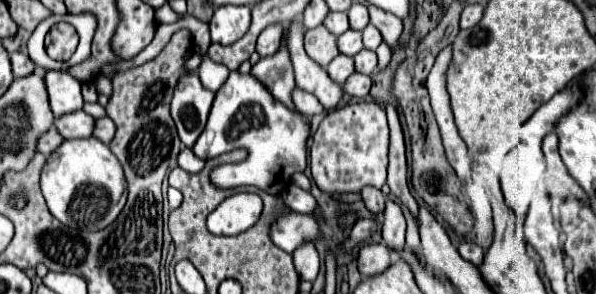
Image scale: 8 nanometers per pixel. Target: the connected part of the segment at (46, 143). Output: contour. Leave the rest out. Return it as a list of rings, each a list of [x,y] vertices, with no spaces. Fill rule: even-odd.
[[[51,127],[49,131],[45,131],[41,137],[39,137],[39,143],[37,143],[37,151],[47,155],[49,151],[55,151],[59,145],[63,143],[63,137],[57,133],[55,127]]]

